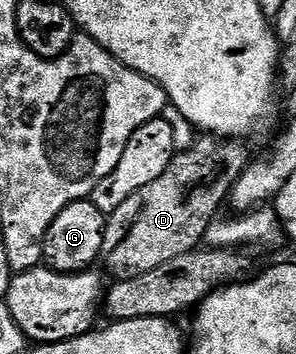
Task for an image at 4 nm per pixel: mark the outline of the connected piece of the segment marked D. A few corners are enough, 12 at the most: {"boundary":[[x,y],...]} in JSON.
{"boundary":[[201,135],[108,214],[103,265],[143,276],[196,250],[248,167]]}

